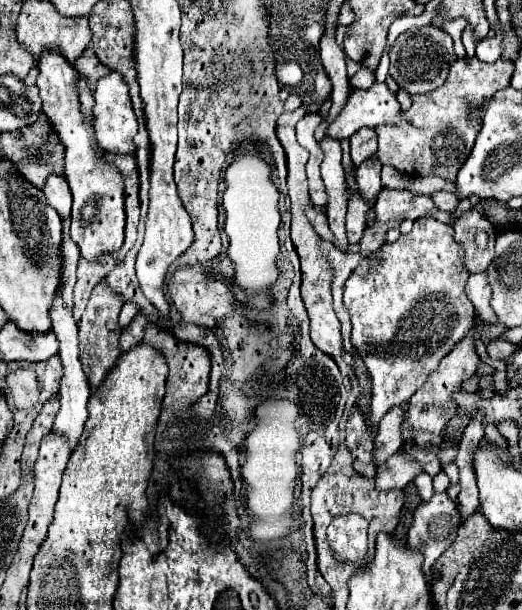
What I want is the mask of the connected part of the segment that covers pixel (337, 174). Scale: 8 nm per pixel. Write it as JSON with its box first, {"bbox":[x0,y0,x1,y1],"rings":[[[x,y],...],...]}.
{"bbox":[322,137,350,253],"rings":[[[324,137],[322,149],[326,155],[322,161],[322,179],[326,185],[326,193],[328,193],[326,217],[328,217],[328,225],[334,233],[334,245],[346,253],[350,243],[348,243],[346,227],[344,227],[346,207],[348,207],[348,191],[346,191],[344,171],[340,165],[342,149],[340,149],[340,143],[336,139],[330,139],[330,137]]]}

